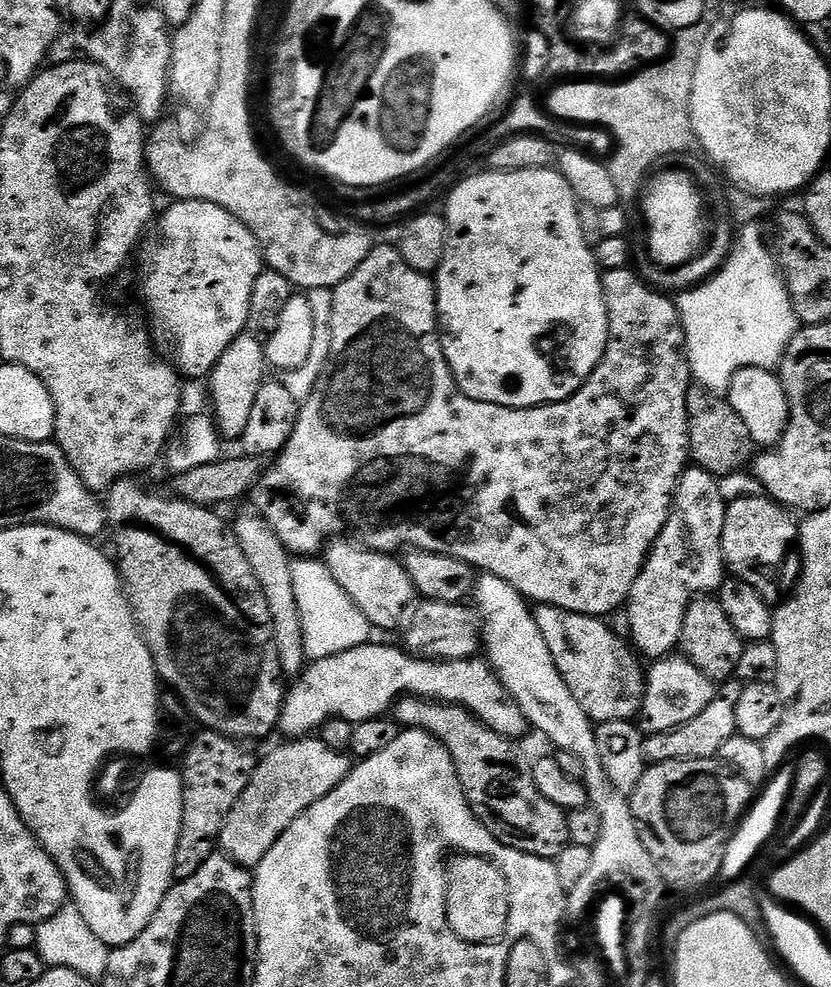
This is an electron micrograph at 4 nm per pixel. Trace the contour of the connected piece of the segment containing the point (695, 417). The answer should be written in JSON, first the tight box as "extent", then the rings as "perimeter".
{"extent":[688,386,754,478],"perimeter":[[[699,386],[688,389],[688,451],[693,465],[706,470],[711,476],[725,478],[740,472],[744,467],[751,465],[754,460],[754,445],[750,438],[750,430],[742,423],[742,418],[730,406],[723,395],[713,394]]]}

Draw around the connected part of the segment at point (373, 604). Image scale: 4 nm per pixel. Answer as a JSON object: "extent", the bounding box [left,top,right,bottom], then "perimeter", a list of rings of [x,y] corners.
{"extent":[326,542,418,629],"perimeter":[[[332,542],[327,545],[326,567],[328,573],[332,575],[334,582],[338,582],[338,586],[342,586],[342,590],[346,590],[346,594],[354,602],[354,606],[358,606],[358,610],[362,610],[362,614],[366,614],[373,629],[396,627],[399,629],[418,600],[414,582],[403,563],[391,555],[370,552],[367,548],[357,546],[355,543],[352,543],[353,545],[344,543],[352,542]]]}

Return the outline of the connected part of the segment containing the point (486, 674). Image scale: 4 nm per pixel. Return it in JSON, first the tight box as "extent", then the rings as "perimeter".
{"extent":[278,642,517,738],"perimeter":[[[369,642],[358,646],[357,648],[351,648],[346,650],[342,654],[336,654],[330,658],[322,658],[321,660],[313,660],[305,667],[304,671],[300,673],[298,679],[295,681],[296,688],[289,687],[287,689],[284,698],[284,709],[280,712],[280,722],[278,725],[279,731],[285,732],[285,737],[288,738],[308,738],[313,734],[319,733],[322,725],[330,719],[337,720],[349,720],[350,723],[355,726],[366,722],[367,720],[374,720],[383,717],[385,713],[391,709],[392,705],[400,699],[401,696],[421,696],[424,700],[440,700],[443,704],[459,704],[461,708],[468,709],[472,715],[477,716],[486,727],[490,730],[494,730],[499,736],[508,736],[510,730],[508,730],[508,712],[515,713],[517,711],[516,701],[513,700],[512,695],[504,689],[504,683],[501,682],[499,676],[492,670],[491,664],[484,658],[473,658],[471,660],[421,660],[418,656],[412,656],[403,647],[397,646],[397,648],[391,648],[388,644],[375,644],[375,642]]]}

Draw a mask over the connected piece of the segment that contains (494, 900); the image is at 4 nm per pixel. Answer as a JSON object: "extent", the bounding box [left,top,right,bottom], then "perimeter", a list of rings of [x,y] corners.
{"extent":[446,854,512,944],"perimeter":[[[456,854],[448,865],[448,897],[446,918],[450,930],[467,944],[491,944],[508,931],[508,916],[512,913],[512,890],[499,864],[491,859],[471,854]]]}

